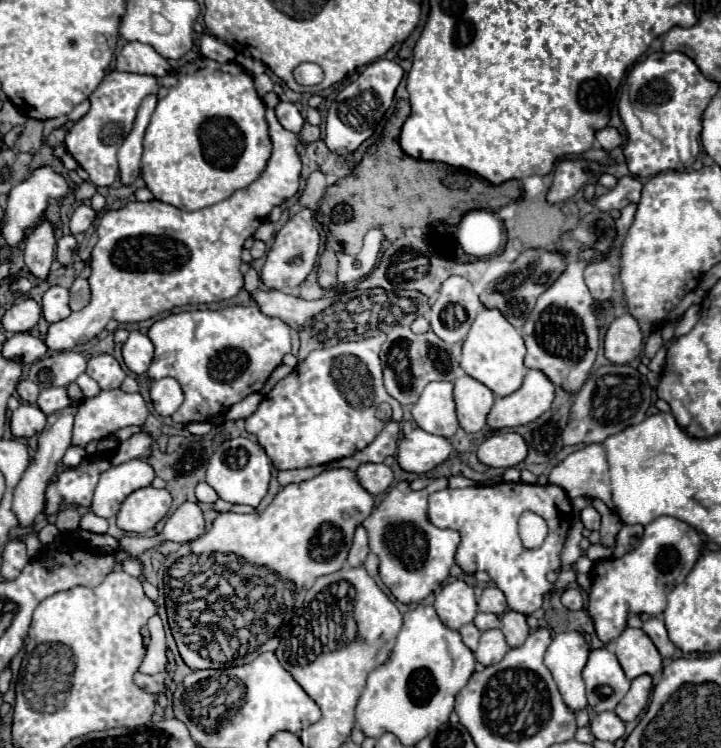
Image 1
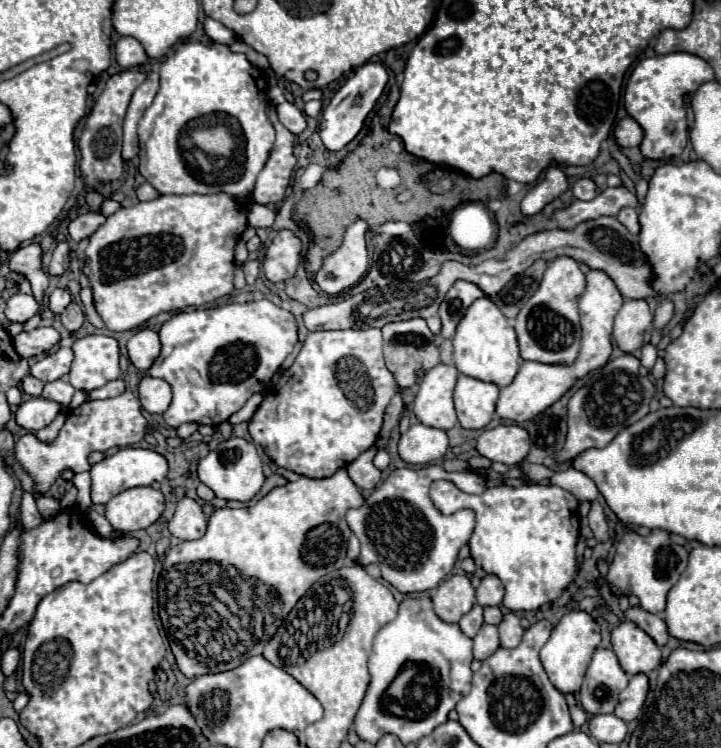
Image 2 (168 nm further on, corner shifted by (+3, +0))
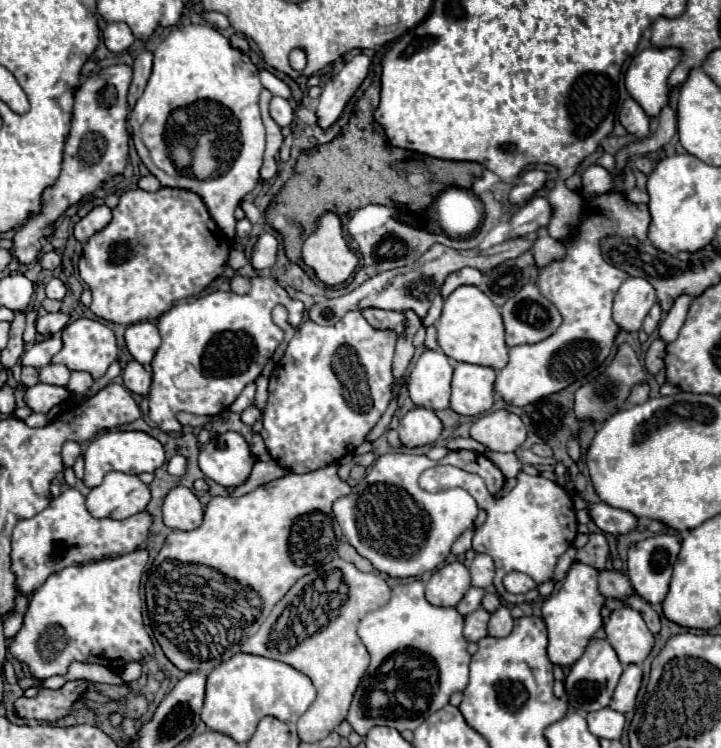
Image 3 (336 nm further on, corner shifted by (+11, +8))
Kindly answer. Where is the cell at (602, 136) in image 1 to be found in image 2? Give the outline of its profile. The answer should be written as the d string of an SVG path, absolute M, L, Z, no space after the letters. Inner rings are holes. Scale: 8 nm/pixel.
M624 117L614 129L614 137L622 147L638 147L644 139L644 131L632 117Z

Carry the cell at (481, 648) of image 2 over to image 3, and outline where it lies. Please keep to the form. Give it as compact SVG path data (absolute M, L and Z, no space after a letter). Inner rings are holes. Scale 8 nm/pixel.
M482 607L472 611L466 617L466 623L464 623L464 637L466 637L466 641L478 643L480 639L484 639L488 635L488 619L490 619L490 613L484 611Z

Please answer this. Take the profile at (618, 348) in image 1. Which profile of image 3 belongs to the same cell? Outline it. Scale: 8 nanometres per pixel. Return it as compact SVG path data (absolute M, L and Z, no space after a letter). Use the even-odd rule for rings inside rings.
M628 277L614 297L612 319L622 331L638 331L654 303L654 287L646 279Z

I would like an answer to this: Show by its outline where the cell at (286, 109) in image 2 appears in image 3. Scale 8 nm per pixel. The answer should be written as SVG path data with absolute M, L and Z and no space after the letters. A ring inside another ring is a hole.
M272 97L270 115L280 127L288 127L292 123L292 119L294 119L294 109L292 109L290 101L286 101L282 97Z

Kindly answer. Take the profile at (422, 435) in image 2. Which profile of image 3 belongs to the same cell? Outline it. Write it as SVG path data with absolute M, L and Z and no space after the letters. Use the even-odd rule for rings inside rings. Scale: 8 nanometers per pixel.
M416 407L410 409L400 419L398 433L400 433L400 443L404 447L424 447L424 445L432 445L440 437L442 423L434 411Z

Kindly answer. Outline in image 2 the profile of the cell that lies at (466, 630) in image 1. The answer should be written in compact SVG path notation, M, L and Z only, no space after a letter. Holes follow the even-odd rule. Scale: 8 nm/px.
M474 605L462 619L460 619L460 629L464 631L464 635L468 635L468 637L474 637L476 635L476 631L482 627L482 623L484 623L484 617L482 617L482 605Z

